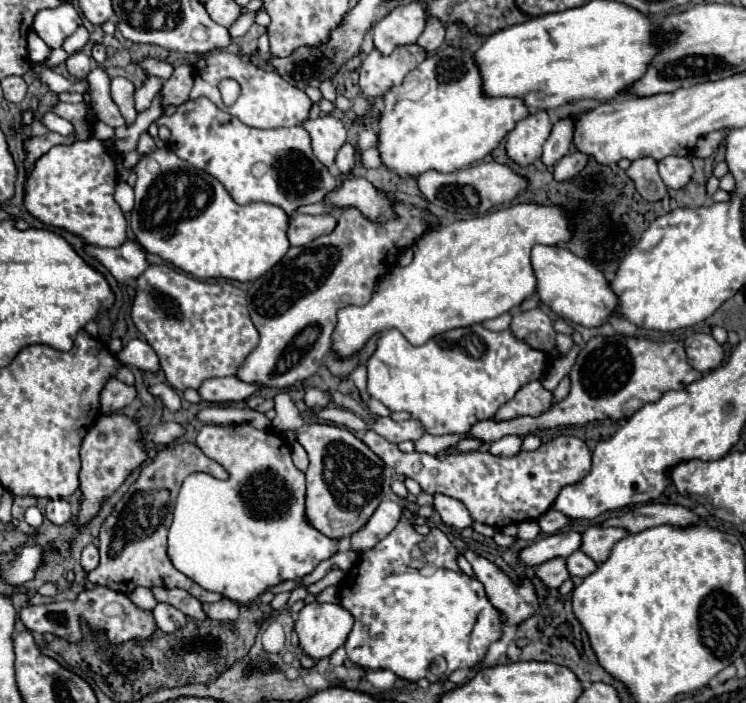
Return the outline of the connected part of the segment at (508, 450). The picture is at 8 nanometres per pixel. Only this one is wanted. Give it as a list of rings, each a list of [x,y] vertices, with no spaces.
[[[505,436],[497,442],[493,442],[489,446],[489,452],[493,456],[515,456],[519,452],[519,448],[521,448],[521,438],[519,436]]]

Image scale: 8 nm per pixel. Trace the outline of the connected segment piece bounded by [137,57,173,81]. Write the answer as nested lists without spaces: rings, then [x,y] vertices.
[[[146,57],[137,64],[146,70],[148,75],[157,76],[163,81],[169,79],[173,73],[173,67],[169,63],[157,59]]]

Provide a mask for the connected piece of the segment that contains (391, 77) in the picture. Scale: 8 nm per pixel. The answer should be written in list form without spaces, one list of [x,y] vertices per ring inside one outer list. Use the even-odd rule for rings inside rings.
[[[415,44],[399,46],[391,56],[381,56],[377,50],[373,50],[359,70],[359,88],[363,96],[385,96],[393,86],[401,84],[407,72],[417,68],[423,60],[425,52]]]

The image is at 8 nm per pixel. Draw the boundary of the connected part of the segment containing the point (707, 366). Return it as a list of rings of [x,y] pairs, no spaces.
[[[691,334],[685,340],[685,350],[689,364],[703,374],[717,368],[725,356],[723,346],[717,344],[711,334]]]

